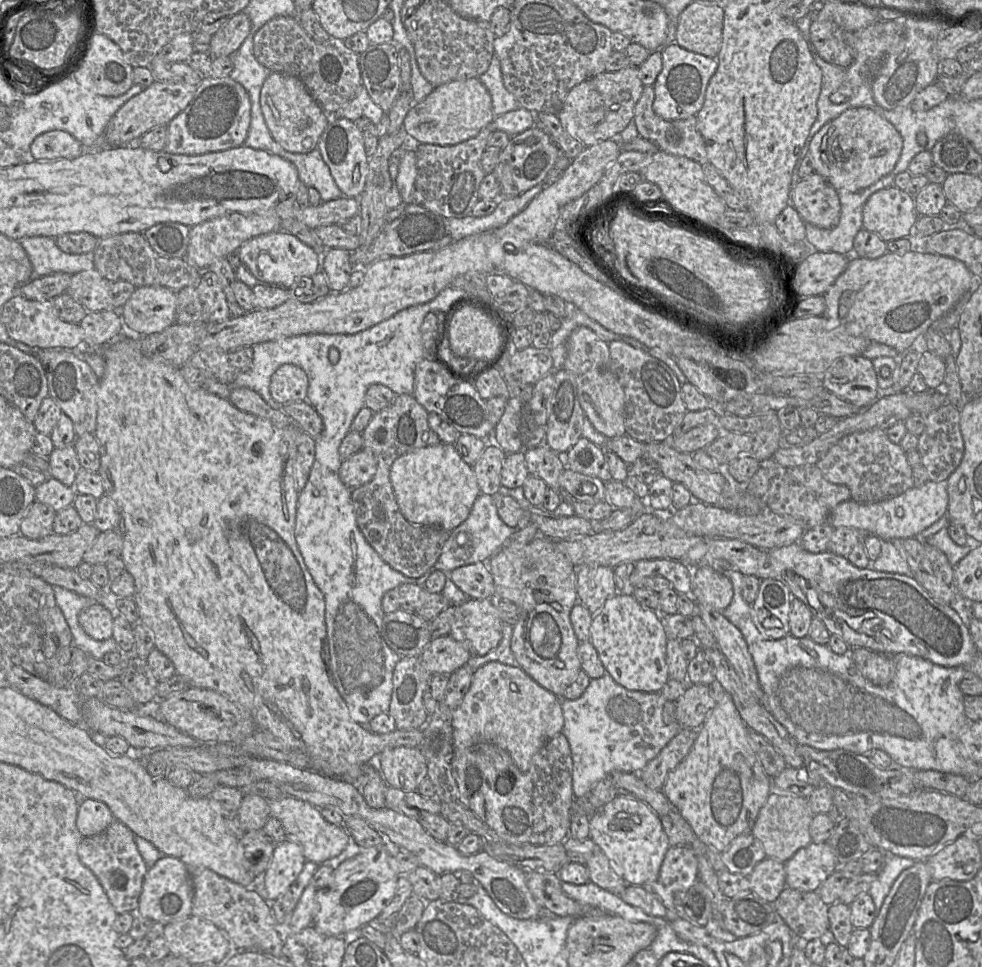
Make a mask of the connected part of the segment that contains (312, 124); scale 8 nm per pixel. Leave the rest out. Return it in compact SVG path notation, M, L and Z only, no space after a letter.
M271 72L260 92L260 107L265 123L280 146L292 153L309 153L317 148L320 136L329 123L329 115L312 98L304 83L296 76Z

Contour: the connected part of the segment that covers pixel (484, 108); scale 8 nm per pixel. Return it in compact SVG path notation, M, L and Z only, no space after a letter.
M479 78L455 80L442 84L407 113L403 130L411 141L440 146L456 145L469 140L495 118L491 95Z

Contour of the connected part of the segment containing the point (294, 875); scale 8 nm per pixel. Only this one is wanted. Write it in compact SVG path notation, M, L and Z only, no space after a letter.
M286 839L275 846L270 864L255 888L259 888L265 900L272 902L296 881L305 863L302 847Z

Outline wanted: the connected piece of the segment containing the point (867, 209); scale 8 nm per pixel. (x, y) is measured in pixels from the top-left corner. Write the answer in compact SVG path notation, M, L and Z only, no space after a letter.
M894 185L875 192L868 198L863 207L863 228L875 232L885 242L908 238L919 218L914 197Z

